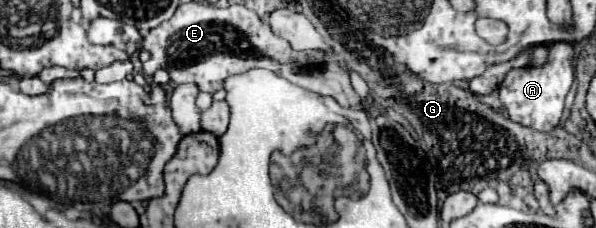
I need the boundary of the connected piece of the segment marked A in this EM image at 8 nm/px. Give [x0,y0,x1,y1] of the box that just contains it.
[499,42,573,132]

